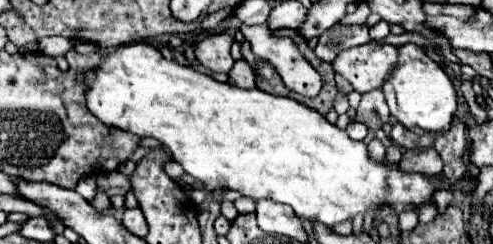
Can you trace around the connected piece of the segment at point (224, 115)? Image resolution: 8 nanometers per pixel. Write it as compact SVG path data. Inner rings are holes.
M133 43L133 45L123 45L111 53L107 53L103 57L103 61L97 65L95 69L95 79L93 81L87 81L83 79L83 83L87 85L87 93L85 93L85 99L87 99L87 109L101 121L101 123L107 123L107 127L115 127L115 129L121 129L121 131L127 131L127 133L133 133L137 137L153 137L157 139L163 147L169 149L169 153L173 155L173 159L185 169L185 173L189 173L191 177L195 179L201 179L207 187L207 191L213 191L217 187L227 187L227 189L235 189L239 191L241 195L245 197L253 197L253 199L271 199L275 203L285 203L285 205L291 205L293 211L301 217L301 219L309 219L309 221L321 221L325 223L327 227L335 227L339 225L341 221L345 219L351 219L355 217L357 213L365 213L365 211L375 211L379 205L391 205L395 207L397 213L401 211L407 211L407 209L419 209L419 205L423 201L429 201L433 197L433 189L435 189L435 183L437 179L435 177L425 177L425 175L419 175L419 173L403 173L399 171L397 165L391 165L387 161L383 163L373 163L369 159L369 153L367 153L367 145L365 143L355 143L351 139L347 139L347 133L343 129L337 129L335 125L331 125L323 115L319 115L317 111L289 99L289 97L275 97L275 95L269 95L257 87L253 89L239 89L231 83L219 83L215 81L213 77L209 75L203 75L199 71L195 71L193 67L187 67L187 65L179 65L177 61L167 61L153 45L149 43Z

